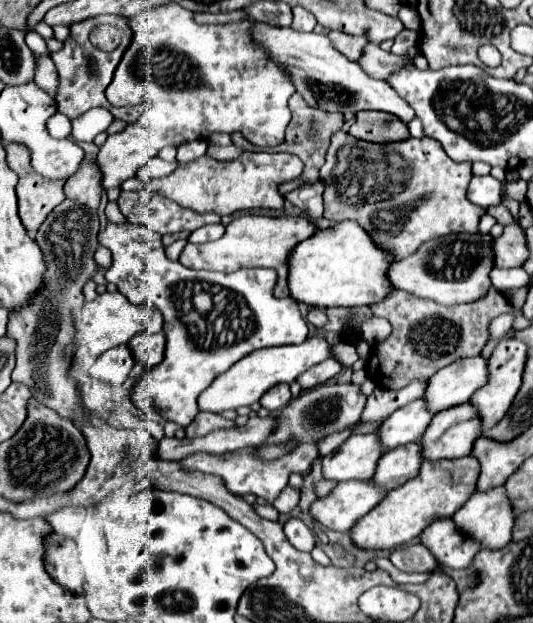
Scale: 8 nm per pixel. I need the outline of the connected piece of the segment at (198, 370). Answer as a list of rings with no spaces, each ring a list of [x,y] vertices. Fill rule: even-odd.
[[[107,222],[105,230],[99,234],[99,242],[113,254],[113,264],[105,274],[107,282],[117,284],[119,292],[131,304],[151,302],[165,318],[165,356],[157,366],[149,368],[147,374],[141,374],[131,388],[131,402],[145,412],[153,408],[165,420],[185,428],[199,412],[197,396],[231,364],[259,348],[301,344],[307,340],[309,328],[297,302],[293,298],[273,296],[275,270],[247,268],[231,274],[189,270],[165,256],[157,232],[131,222]],[[215,286],[223,290],[223,298],[213,300],[211,306],[199,312],[195,296],[205,292],[213,298]]]

